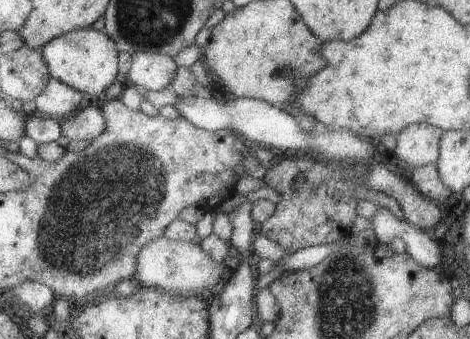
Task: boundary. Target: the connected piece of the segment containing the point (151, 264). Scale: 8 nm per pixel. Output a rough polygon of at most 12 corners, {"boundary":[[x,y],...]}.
{"boundary":[[162,235],[137,252],[132,280],[207,294],[222,264],[197,242]]}

